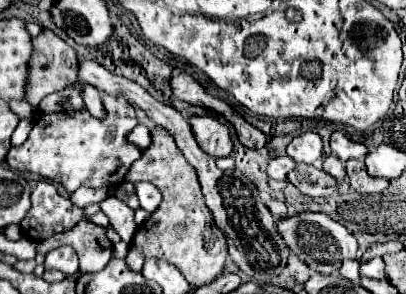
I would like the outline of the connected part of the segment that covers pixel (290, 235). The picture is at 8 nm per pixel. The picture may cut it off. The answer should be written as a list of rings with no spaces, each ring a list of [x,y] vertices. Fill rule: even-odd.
[[[310,211],[296,213],[280,219],[276,227],[288,249],[298,257],[304,255],[304,263],[316,273],[322,275],[338,273],[344,259],[356,259],[356,251],[358,251],[356,237],[342,223],[334,221],[326,213],[310,213]]]

